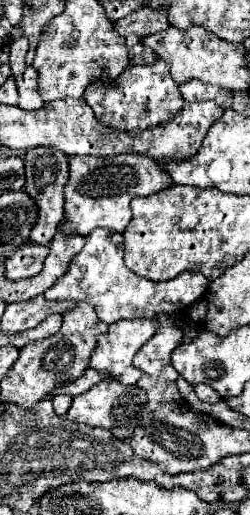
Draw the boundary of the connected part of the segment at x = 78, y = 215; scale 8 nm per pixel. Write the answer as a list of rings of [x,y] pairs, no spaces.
[[[115,155],[115,157],[71,157],[69,181],[65,185],[65,233],[89,235],[97,227],[123,233],[131,221],[131,199],[137,195],[153,195],[169,187],[169,175],[147,155]]]

